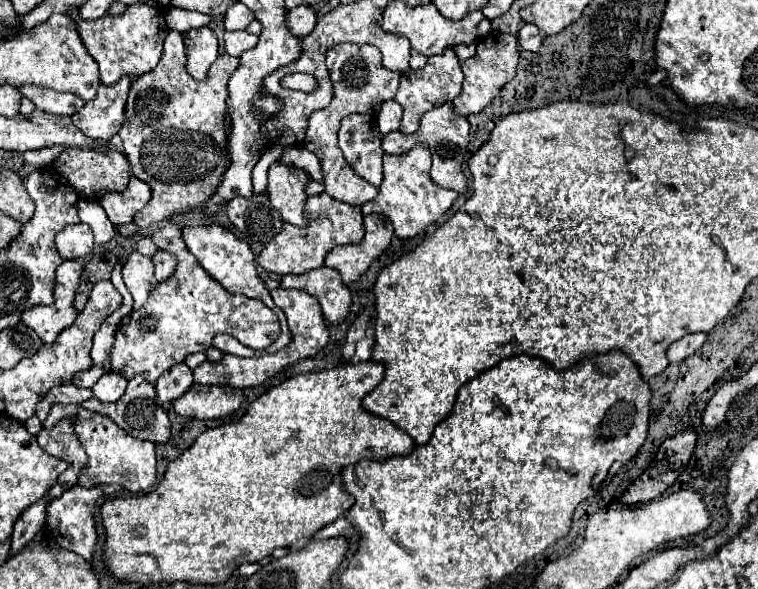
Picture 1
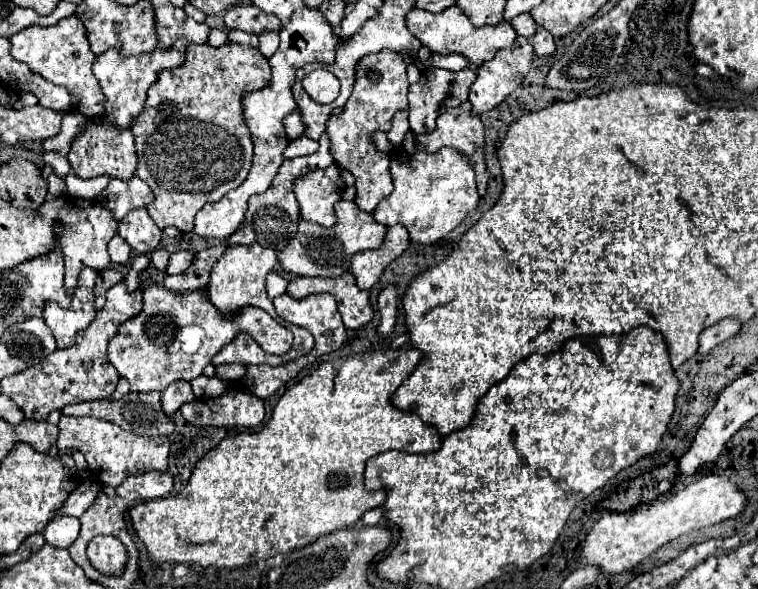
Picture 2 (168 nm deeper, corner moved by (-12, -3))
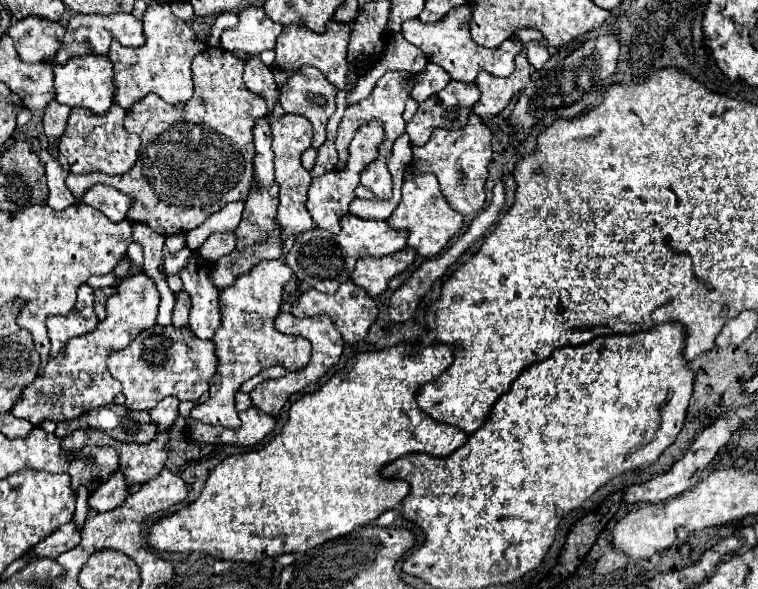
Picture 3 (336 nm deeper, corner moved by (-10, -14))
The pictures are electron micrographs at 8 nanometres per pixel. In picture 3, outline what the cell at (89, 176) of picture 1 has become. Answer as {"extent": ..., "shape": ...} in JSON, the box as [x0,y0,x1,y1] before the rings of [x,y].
{"extent":[60,106,140,174],"shape":[[[112,106],[106,114],[94,116],[86,108],[74,108],[68,120],[68,128],[64,136],[60,138],[60,154],[66,158],[70,172],[74,174],[90,174],[90,172],[102,172],[102,174],[126,174],[136,158],[140,148],[140,138],[134,134],[128,134],[122,126],[124,110],[120,106]]]}

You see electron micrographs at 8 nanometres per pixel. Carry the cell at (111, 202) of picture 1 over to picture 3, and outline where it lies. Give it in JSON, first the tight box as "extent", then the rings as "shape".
{"extent":[82,184,134,222],"shape":[[[104,184],[92,186],[82,196],[82,202],[98,208],[112,222],[122,222],[126,218],[126,212],[130,210],[130,204],[134,204],[134,200],[130,200],[130,196],[118,192],[118,190],[110,188],[110,186],[104,186]]]}

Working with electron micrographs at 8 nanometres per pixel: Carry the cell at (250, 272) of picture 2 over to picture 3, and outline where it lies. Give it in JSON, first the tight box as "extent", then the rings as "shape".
{"extent":[190,260,312,428],"shape":[[[262,260],[250,272],[238,276],[232,286],[220,290],[220,326],[212,338],[218,354],[218,370],[212,376],[210,400],[190,412],[194,420],[212,426],[238,428],[240,418],[234,408],[234,394],[242,382],[276,364],[294,372],[310,362],[312,346],[306,338],[282,334],[274,328],[274,318],[278,316],[282,304],[282,288],[292,280],[292,276],[294,272],[284,260]]]}

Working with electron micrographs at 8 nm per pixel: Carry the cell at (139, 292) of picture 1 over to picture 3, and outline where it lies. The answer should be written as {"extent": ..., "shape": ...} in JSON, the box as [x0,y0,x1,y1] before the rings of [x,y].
{"extent":[162,248,192,276],"shape":[[[184,248],[184,250],[176,252],[176,254],[166,256],[166,258],[164,258],[164,264],[162,264],[164,274],[166,274],[166,276],[178,274],[182,268],[186,268],[186,260],[188,260],[190,256],[192,256],[192,250],[188,250],[188,248]]]}

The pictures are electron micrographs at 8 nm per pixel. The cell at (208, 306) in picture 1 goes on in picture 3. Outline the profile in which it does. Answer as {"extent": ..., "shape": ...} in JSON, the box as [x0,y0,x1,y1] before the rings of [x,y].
{"extent":[108,324,218,410],"shape":[[[156,324],[142,330],[124,350],[112,352],[108,358],[108,370],[122,384],[128,408],[152,410],[166,396],[196,402],[210,388],[210,378],[218,366],[216,358],[216,346],[212,340],[198,340],[188,328],[176,330],[170,324],[166,330],[160,330]]]}

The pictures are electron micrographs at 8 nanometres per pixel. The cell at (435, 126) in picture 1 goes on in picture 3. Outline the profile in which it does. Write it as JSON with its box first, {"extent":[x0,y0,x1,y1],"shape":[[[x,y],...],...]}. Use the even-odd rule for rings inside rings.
{"extent":[412,112,492,214],"shape":[[[472,112],[468,116],[468,124],[458,130],[444,130],[436,128],[428,144],[424,146],[412,146],[412,164],[420,168],[422,172],[432,172],[436,174],[440,188],[450,202],[452,208],[456,208],[462,214],[476,214],[482,204],[484,204],[484,184],[488,180],[488,162],[492,158],[492,148],[490,148],[492,134],[490,130],[482,124],[482,120]],[[460,172],[466,174],[466,180],[460,180]]]}

